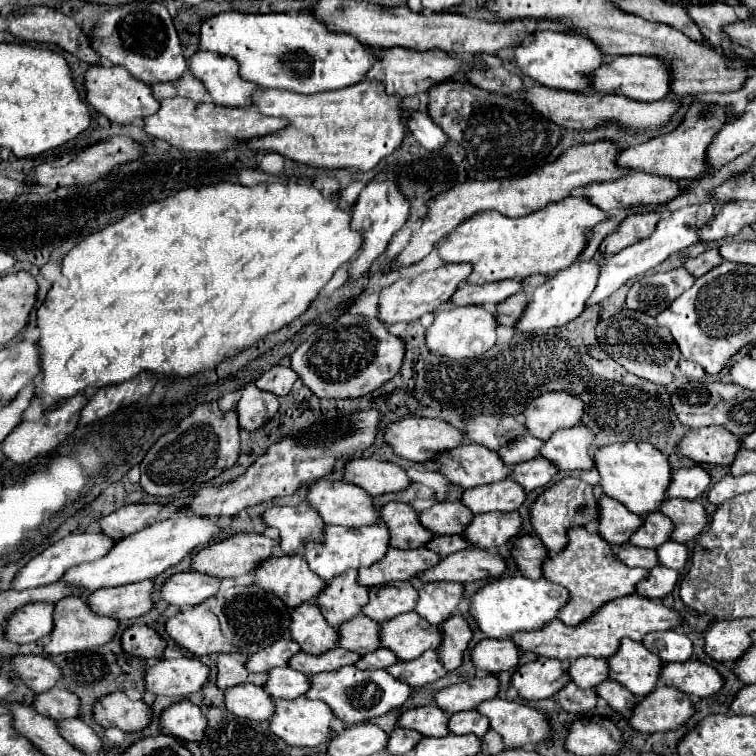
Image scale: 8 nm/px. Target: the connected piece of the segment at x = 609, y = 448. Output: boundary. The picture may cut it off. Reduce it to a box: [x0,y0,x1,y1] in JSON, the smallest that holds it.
[593,441,671,515]

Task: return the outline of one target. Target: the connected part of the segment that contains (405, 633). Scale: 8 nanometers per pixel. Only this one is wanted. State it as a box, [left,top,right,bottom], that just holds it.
[381,613,439,661]

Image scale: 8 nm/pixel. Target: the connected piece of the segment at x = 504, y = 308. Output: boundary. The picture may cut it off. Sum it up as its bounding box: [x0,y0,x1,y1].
[495,293,529,327]

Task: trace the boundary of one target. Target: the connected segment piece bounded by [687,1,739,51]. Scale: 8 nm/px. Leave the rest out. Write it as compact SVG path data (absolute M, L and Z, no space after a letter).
M721 1L707 3L707 5L687 3L687 11L709 43L713 43L717 47L725 47L725 51L737 51L733 47L733 43L729 43L729 39L725 39L725 35L721 35L721 27L725 27L725 23L737 23L737 19L739 19L735 15L733 7L729 7Z

